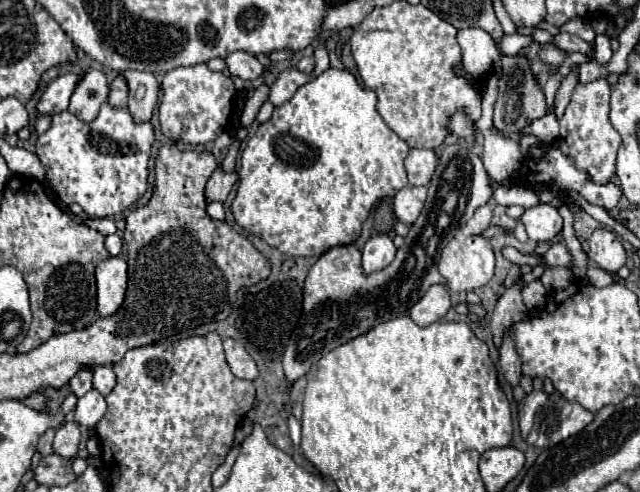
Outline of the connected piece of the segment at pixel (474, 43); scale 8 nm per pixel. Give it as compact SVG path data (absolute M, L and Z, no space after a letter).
M479 27L459 29L457 43L461 45L461 51L463 51L463 63L467 65L467 59L471 59L467 69L479 71L479 77L487 76L499 61L499 49L495 41L491 39L491 35L487 35L487 31Z

